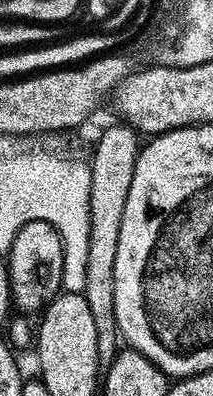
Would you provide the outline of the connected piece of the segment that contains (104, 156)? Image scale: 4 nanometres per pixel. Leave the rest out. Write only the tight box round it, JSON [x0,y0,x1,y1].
[84,123,139,370]

